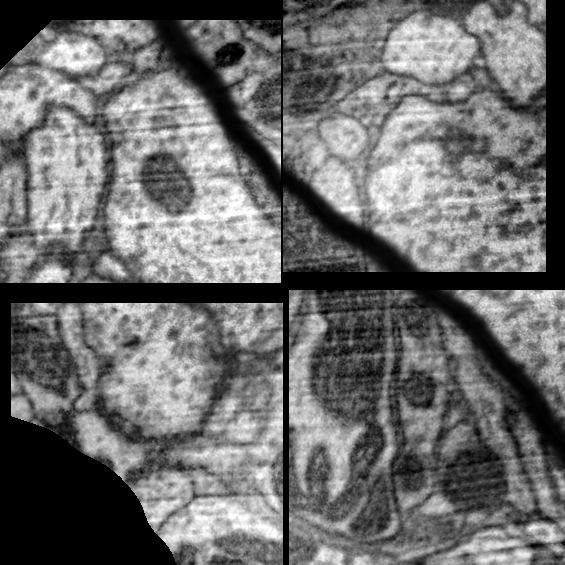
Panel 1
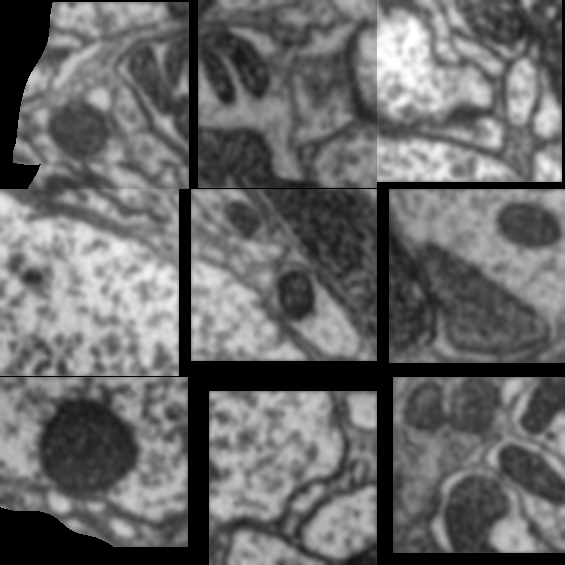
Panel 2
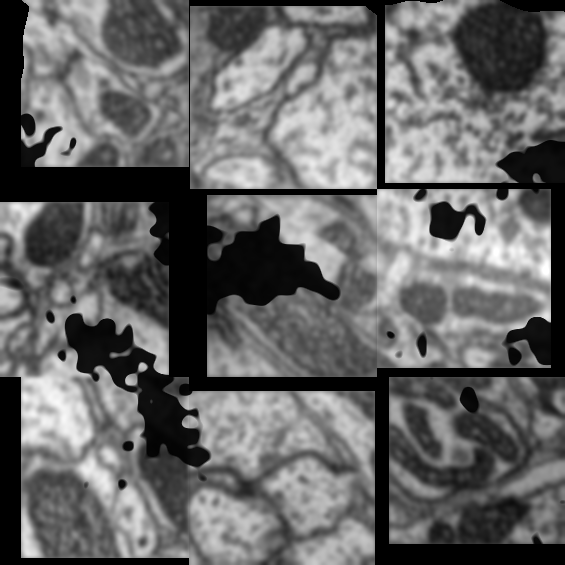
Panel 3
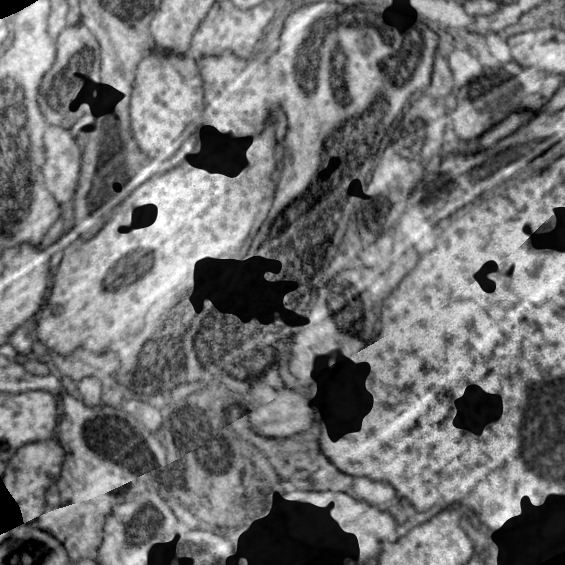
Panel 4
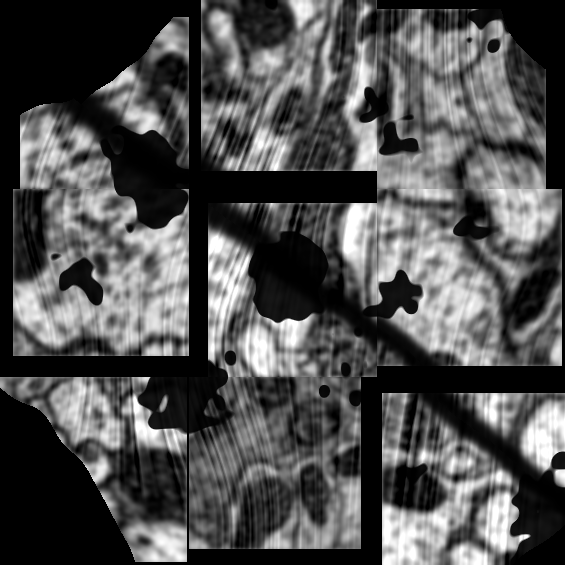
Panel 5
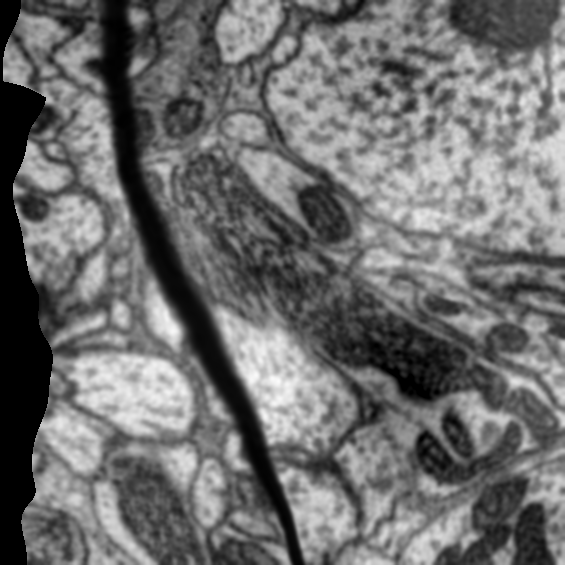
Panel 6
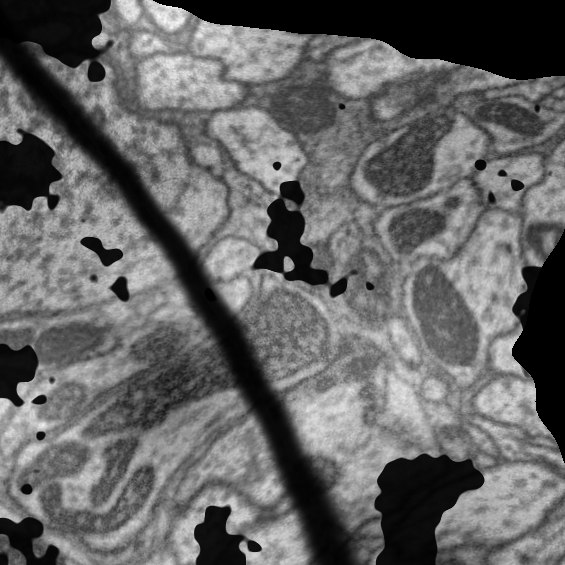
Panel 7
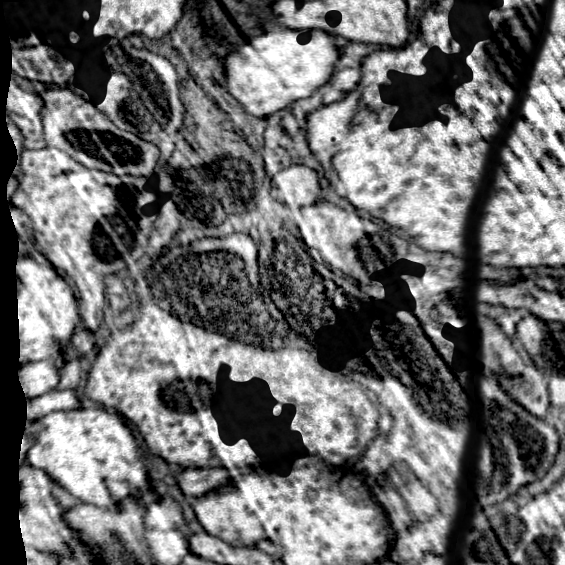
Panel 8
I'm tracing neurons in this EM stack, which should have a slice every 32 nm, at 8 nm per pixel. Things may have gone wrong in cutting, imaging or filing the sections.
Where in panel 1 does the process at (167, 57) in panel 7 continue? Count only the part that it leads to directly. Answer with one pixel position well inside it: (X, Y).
(517, 58)

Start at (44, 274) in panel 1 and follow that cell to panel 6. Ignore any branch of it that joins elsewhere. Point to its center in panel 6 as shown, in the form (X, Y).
(208, 495)

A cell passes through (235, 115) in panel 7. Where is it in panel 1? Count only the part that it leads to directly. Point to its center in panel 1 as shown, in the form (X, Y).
(437, 51)

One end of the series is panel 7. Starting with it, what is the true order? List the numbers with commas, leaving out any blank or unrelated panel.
7, 3, 4, 5, 6, 2, 8, 1

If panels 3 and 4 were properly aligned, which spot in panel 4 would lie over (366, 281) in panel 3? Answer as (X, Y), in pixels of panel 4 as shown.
(353, 300)

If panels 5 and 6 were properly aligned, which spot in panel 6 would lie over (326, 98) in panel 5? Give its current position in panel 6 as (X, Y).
(495, 374)

